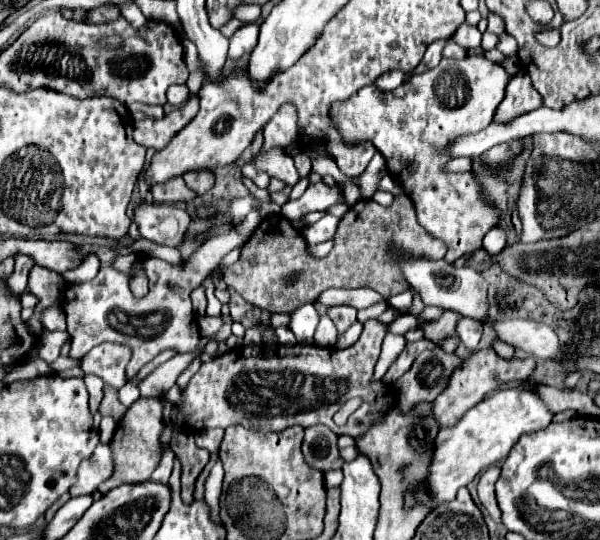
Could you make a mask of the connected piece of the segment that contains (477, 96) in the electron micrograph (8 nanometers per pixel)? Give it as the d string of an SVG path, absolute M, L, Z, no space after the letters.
M465 56L463 60L441 60L439 66L435 66L429 72L413 76L411 82L399 86L393 92L381 92L377 86L369 84L363 86L353 98L347 102L333 102L331 104L331 120L337 126L337 132L345 142L371 142L387 160L389 174L399 180L403 186L403 192L413 200L417 208L417 220L421 226L433 234L435 238L443 240L447 244L445 262L455 262L457 258L465 254L473 254L473 250L481 248L483 236L497 226L499 212L491 208L483 196L477 182L471 178L471 174L447 174L443 170L447 156L441 156L439 150L447 146L453 138L461 134L473 134L483 130L493 122L495 108L503 100L505 86L509 82L507 70L499 62L491 62L485 56Z

